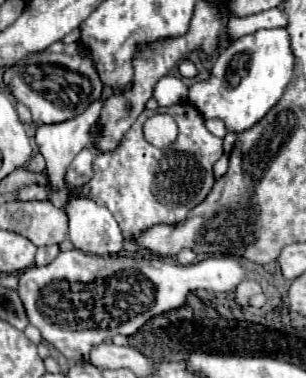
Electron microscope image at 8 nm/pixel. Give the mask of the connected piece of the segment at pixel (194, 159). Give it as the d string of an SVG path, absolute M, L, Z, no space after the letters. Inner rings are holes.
M181 102L181 104L177 104L177 106L169 106L169 108L157 108L157 110L153 110L153 112L151 112L151 110L145 110L145 112L143 112L143 114L141 114L141 116L137 118L137 122L135 122L135 124L133 124L133 126L129 128L129 132L125 134L125 138L121 140L121 144L117 146L117 150L109 150L109 152L105 152L105 154L97 154L97 156L95 156L95 162L93 162L93 168L95 168L95 174L93 174L93 178L91 178L91 182L89 182L89 184L85 184L85 186L81 188L81 194L83 194L83 196L87 196L87 198L91 198L91 200L95 200L97 204L101 204L101 206L105 206L105 208L107 208L107 210L109 210L109 212L111 212L111 214L115 216L115 220L117 220L117 224L119 224L119 228L121 228L121 232L123 232L123 238L125 238L125 240L129 240L129 242L135 242L135 240L137 240L137 238L139 238L139 236L141 236L141 234L143 234L145 230L149 230L149 228L151 228L151 226L155 226L155 224L177 224L177 222L181 222L181 220L183 220L183 218L187 216L187 212L189 212L189 210L191 210L193 206L197 206L199 202L203 202L203 200L205 200L205 196L209 194L209 190L211 190L211 188L213 188L213 184L215 184L215 180L213 180L213 164L215 164L215 162L217 162L217 160L219 160L221 156L223 156L223 140L221 140L221 138L215 138L215 136L213 136L213 134L211 134L211 132L209 132L207 128L205 128L205 124L203 124L203 116L201 116L201 114L199 114L199 112L197 112L197 110L195 110L195 108L193 108L193 106L189 104L189 102ZM153 112L161 112L161 114L169 114L169 116L173 116L173 118L175 118L175 122L177 122L177 126L179 126L179 136L177 136L177 140L175 140L175 144L173 144L171 148L165 148L165 150L159 150L159 148L155 148L155 146L151 146L151 144L149 144L149 142L147 142L147 140L143 138L143 124L145 124L145 120L147 120L149 116L153 116Z

